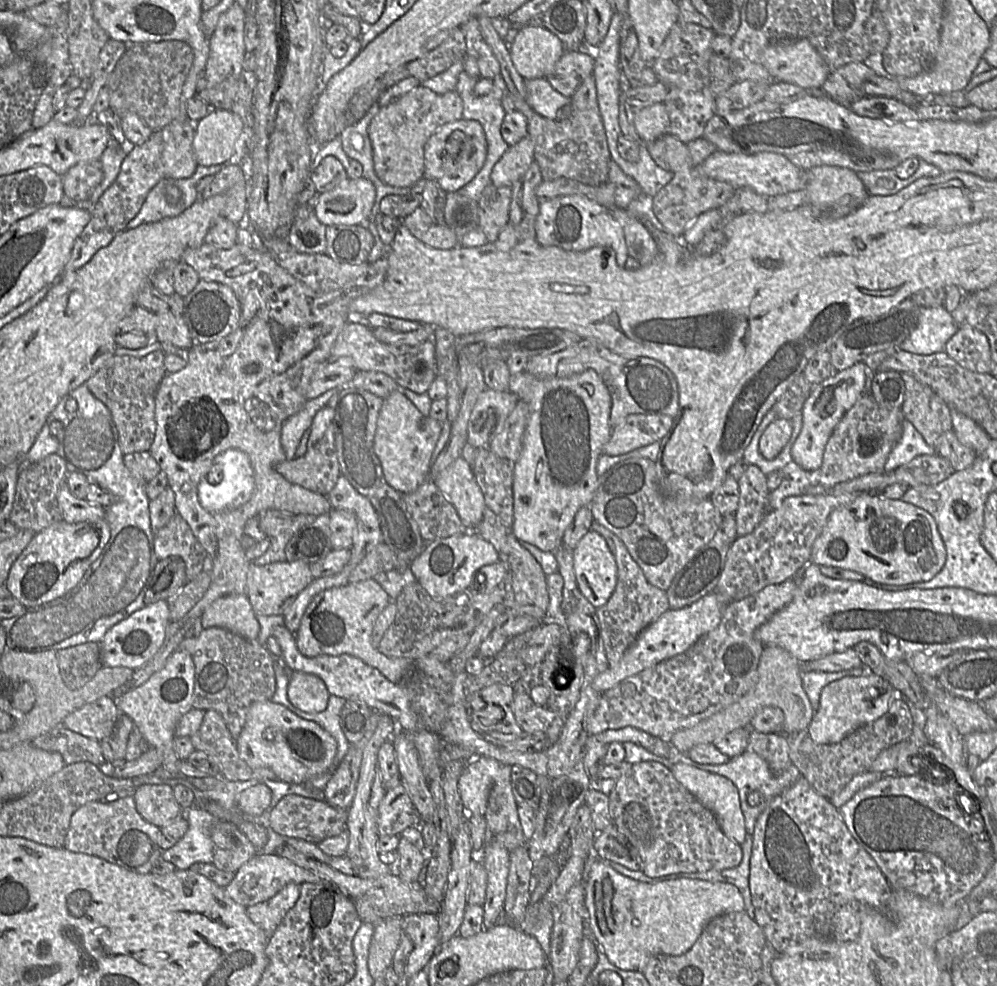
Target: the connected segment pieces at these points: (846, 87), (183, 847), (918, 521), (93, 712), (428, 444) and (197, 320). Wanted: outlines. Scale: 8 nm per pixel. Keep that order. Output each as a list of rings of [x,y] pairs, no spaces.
[[[850,62],[831,70],[822,89],[833,101],[851,106],[855,100],[867,97],[863,95],[863,85],[874,75],[876,75],[874,70],[863,62]]]
[[[194,805],[186,810],[184,816],[188,821],[186,833],[175,845],[163,850],[160,857],[174,864],[178,870],[188,869],[198,862],[212,863],[213,842],[210,832],[217,819]]]
[[[861,492],[849,504],[836,508],[816,538],[810,561],[818,566],[852,570],[876,583],[904,585],[931,580],[943,568],[947,552],[933,516],[901,499],[882,498],[875,492]]]
[[[114,695],[103,696],[68,714],[62,724],[85,737],[102,741],[114,730],[121,712]]]
[[[400,389],[383,399],[373,450],[380,460],[383,475],[390,486],[403,494],[409,494],[428,479],[431,456],[441,430],[442,423],[429,415],[423,415]]]
[[[200,279],[195,288],[185,297],[182,317],[187,324],[194,343],[218,340],[234,332],[240,322],[241,309],[233,290],[222,283]]]

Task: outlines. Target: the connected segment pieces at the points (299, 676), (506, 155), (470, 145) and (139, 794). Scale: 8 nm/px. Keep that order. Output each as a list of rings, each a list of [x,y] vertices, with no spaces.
[[[303,672],[291,673],[287,697],[294,707],[306,712],[323,711],[329,696],[330,693],[320,677]]]
[[[529,136],[508,144],[490,174],[490,183],[497,187],[511,187],[533,160],[534,145]]]
[[[459,119],[439,127],[424,147],[424,177],[435,180],[446,192],[454,192],[470,182],[484,165],[487,140],[476,120]]]
[[[143,784],[134,790],[132,797],[142,818],[158,828],[171,824],[183,815],[184,809],[176,801],[173,788],[168,784]]]

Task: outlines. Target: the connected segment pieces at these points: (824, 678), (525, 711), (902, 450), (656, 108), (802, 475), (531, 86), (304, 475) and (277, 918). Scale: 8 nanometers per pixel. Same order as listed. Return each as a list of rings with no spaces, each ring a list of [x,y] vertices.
[[[864,666],[839,672],[803,670],[802,685],[811,703],[812,709],[816,712],[819,708],[821,691],[827,684],[849,676],[870,674],[870,670]]]
[[[527,690],[516,691],[514,694],[513,713],[522,733],[546,733],[556,718],[556,713],[547,705],[534,702]]]
[[[903,420],[901,437],[892,448],[884,470],[887,472],[894,471],[917,456],[933,454],[935,452],[935,449],[925,442],[913,425]]]
[[[663,102],[639,108],[634,115],[634,129],[641,144],[650,144],[669,131],[669,114]]]
[[[794,461],[789,462],[781,469],[783,480],[769,495],[771,510],[777,509],[785,498],[805,495],[805,490],[818,484],[819,470],[806,471]]]
[[[546,78],[524,80],[527,101],[535,112],[548,119],[561,119],[560,110],[570,103],[570,97],[556,91]]]
[[[328,404],[320,409],[314,416],[309,429],[306,453],[301,457],[295,457],[291,460],[286,459],[276,466],[276,470],[289,482],[323,495],[327,495],[334,488],[341,475],[333,425],[331,425],[333,417],[334,411]]]
[[[289,883],[272,898],[246,907],[248,917],[271,936],[286,913],[295,905],[300,895],[300,886]]]

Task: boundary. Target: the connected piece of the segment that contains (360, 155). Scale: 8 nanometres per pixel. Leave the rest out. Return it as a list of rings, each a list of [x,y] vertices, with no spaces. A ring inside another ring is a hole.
[[[378,103],[375,104],[358,123],[345,128],[338,136],[346,155],[350,159],[361,163],[363,167],[362,176],[372,182],[377,189],[376,200],[371,215],[372,222],[375,221],[376,214],[383,214],[379,210],[378,205],[386,195],[403,195],[404,191],[410,188],[413,188],[410,194],[419,194],[426,185],[426,178],[423,177],[411,187],[393,187],[383,183],[377,177],[374,171],[372,145],[369,139],[369,125],[379,107]]]

